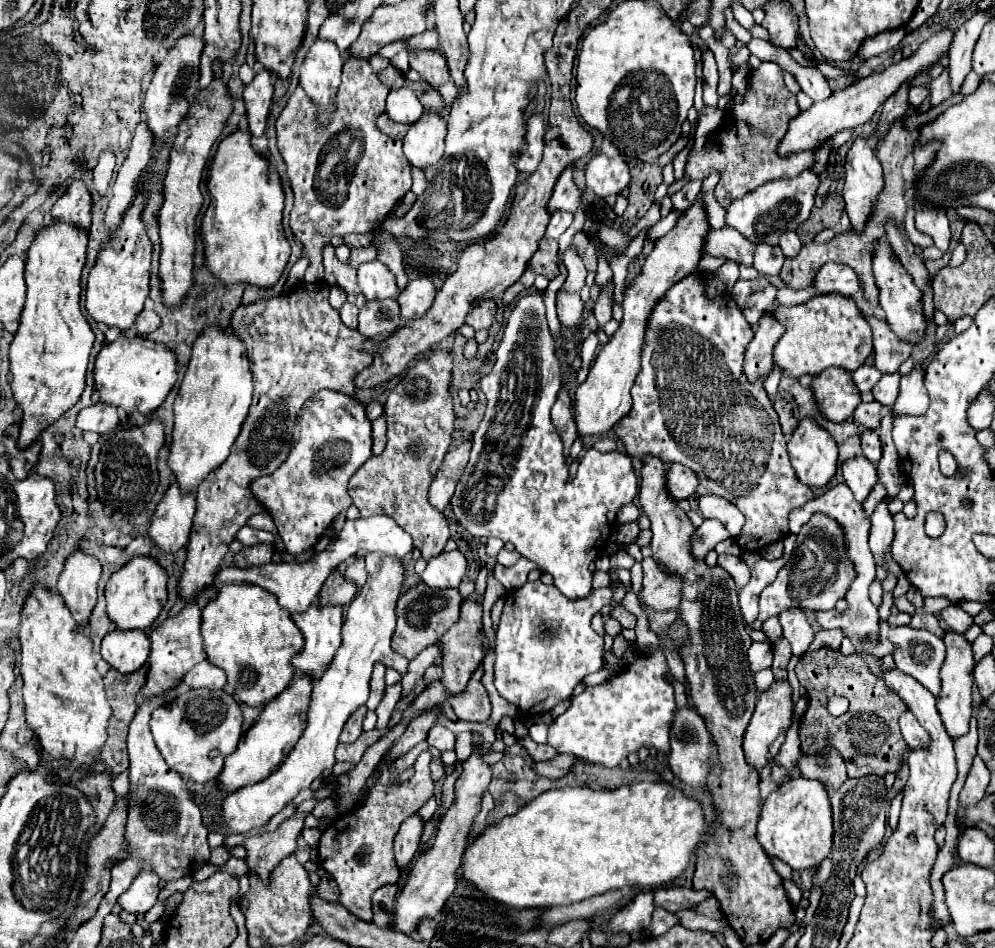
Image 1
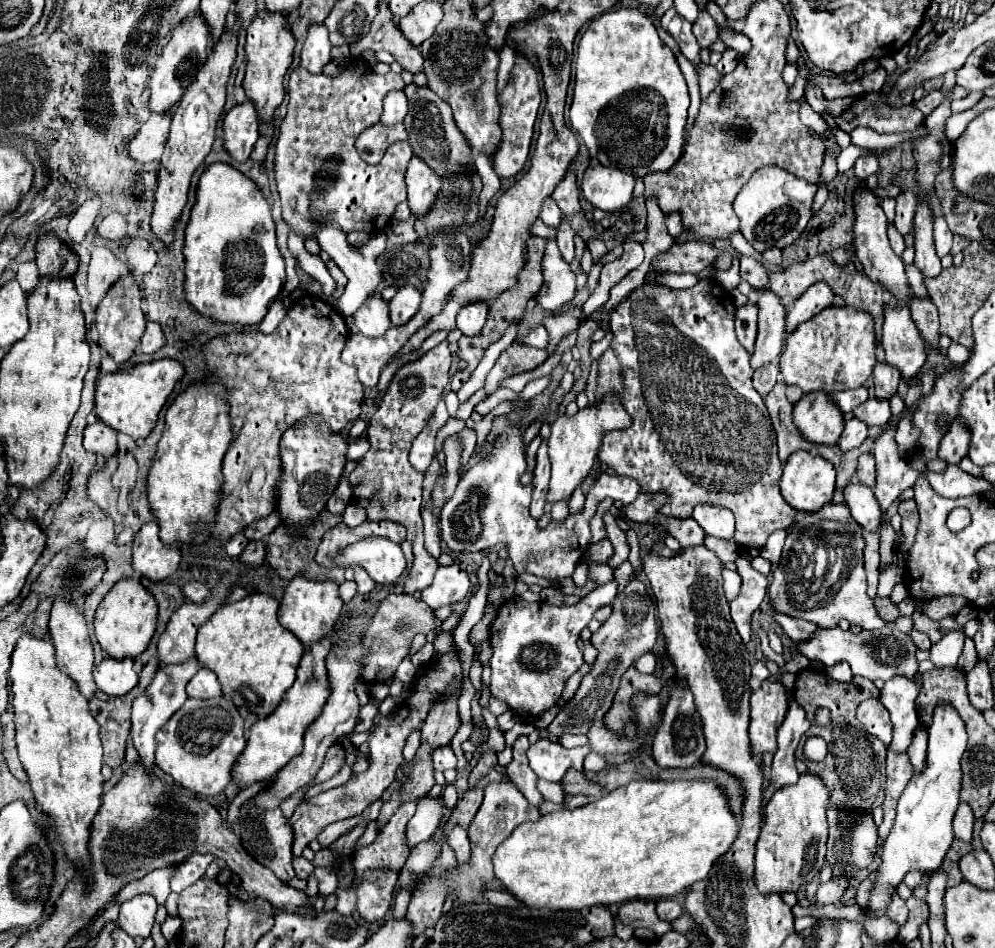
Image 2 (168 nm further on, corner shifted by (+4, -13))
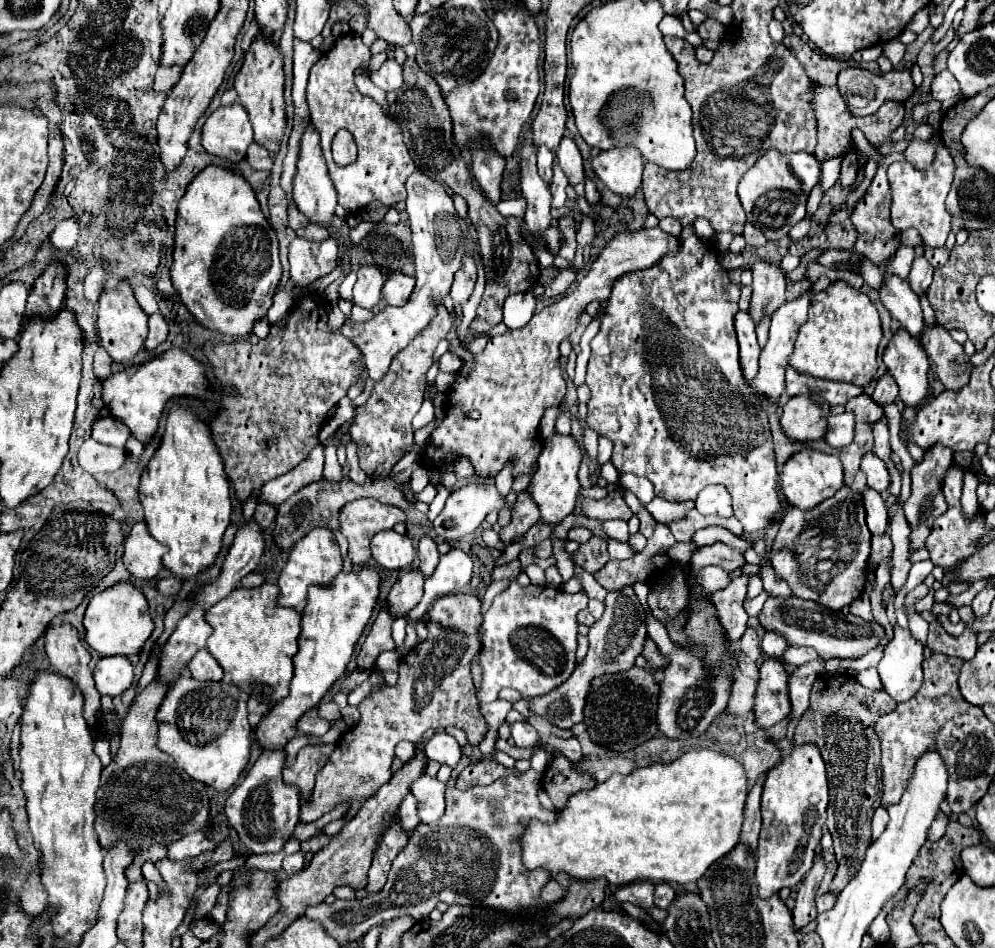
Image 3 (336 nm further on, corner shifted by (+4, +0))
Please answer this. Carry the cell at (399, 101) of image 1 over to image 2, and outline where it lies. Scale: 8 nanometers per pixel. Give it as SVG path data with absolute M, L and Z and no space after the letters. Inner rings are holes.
M390 91L384 97L384 115L382 115L382 123L384 125L396 125L402 123L404 117L408 113L408 99L404 95L404 91Z

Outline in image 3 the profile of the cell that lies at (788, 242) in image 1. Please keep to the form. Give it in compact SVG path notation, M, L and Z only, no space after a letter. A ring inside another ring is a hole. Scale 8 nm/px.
M750 222L746 224L746 230L744 230L744 240L748 242L748 244L752 244L752 246L766 246L766 242L768 242L768 238L758 230L758 228L754 228Z

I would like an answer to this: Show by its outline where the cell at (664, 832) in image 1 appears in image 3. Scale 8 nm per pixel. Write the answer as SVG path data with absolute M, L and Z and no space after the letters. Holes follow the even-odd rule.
M688 750L670 764L650 764L632 770L628 776L616 774L592 790L572 794L552 824L530 820L518 840L522 864L528 870L544 868L552 878L564 872L570 880L584 884L598 878L606 878L612 886L638 880L690 884L738 844L746 796L746 774L738 760L714 750Z

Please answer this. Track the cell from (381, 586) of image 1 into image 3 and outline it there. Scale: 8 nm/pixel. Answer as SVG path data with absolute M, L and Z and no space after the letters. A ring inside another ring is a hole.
M324 702L318 706L318 716L328 720L328 722L338 722L342 720L342 714L340 714L340 708L334 704L334 702Z

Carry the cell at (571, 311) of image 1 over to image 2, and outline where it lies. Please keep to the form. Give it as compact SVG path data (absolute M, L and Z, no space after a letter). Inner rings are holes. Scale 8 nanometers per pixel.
M556 237L546 239L542 275L544 275L544 283L542 283L540 293L536 295L536 301L546 311L558 311L568 301L572 301L574 291L576 291L576 275L574 275L572 267L560 255Z

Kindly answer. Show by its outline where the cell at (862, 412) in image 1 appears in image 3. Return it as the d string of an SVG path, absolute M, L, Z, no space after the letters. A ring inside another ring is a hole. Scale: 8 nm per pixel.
M850 412L830 416L828 418L828 432L826 432L824 440L830 446L844 448L854 440L854 426L856 426L856 420L854 420L854 416Z

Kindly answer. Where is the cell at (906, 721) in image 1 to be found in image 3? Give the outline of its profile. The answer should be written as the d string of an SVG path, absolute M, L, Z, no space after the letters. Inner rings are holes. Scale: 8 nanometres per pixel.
M896 628L892 642L884 648L884 658L878 664L878 674L884 690L896 700L910 700L924 680L922 674L924 646L910 634L910 630Z

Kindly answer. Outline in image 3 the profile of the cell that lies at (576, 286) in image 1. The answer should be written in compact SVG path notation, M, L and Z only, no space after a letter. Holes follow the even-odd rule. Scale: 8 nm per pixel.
M554 160L554 180L552 180L552 186L550 186L550 192L552 192L552 206L554 208L564 208L566 204L566 186L568 186L568 180L564 176L564 172L558 168L556 160Z

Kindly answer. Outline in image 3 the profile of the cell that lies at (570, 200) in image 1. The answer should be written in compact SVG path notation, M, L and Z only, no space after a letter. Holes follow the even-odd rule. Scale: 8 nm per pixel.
M564 138L556 150L556 160L562 172L566 174L570 186L576 186L584 182L584 170L582 170L582 154L576 148L576 144L570 138Z

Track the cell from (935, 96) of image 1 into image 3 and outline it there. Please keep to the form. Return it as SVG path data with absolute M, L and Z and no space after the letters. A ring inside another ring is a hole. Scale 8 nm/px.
M846 68L838 74L838 90L840 96L844 98L848 110L852 116L868 116L878 112L878 108L888 102L888 100L896 100L896 102L906 102L914 96L916 88L914 82L910 78L910 72L904 70L890 70L890 72L882 72L882 74L872 74L864 68Z

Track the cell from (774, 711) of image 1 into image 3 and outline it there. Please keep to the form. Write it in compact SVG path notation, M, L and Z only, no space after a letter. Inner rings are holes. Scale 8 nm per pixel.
M766 658L754 694L754 716L760 728L772 728L790 714L788 672L778 658Z

